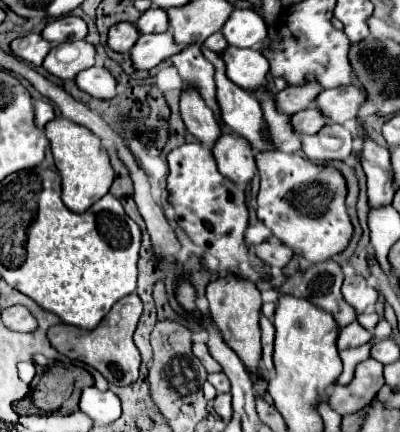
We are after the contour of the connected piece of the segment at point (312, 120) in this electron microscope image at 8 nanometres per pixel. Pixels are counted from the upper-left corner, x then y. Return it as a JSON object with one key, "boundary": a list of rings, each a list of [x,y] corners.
{"boundary":[[[314,106],[290,116],[290,126],[292,126],[294,134],[298,134],[298,136],[316,134],[324,124],[326,124],[324,116],[320,116],[320,112],[316,112]]]}

